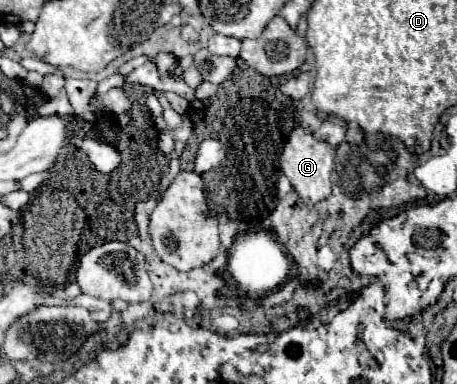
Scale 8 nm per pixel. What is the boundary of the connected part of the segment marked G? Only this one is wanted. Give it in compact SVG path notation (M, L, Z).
M300 126L292 130L292 134L288 136L288 142L284 144L284 150L280 154L280 170L282 174L290 180L294 192L298 194L298 198L312 208L314 204L318 204L320 200L330 196L332 190L332 172L334 172L334 154L336 150L326 144L326 142L318 142L312 134L306 134Z

